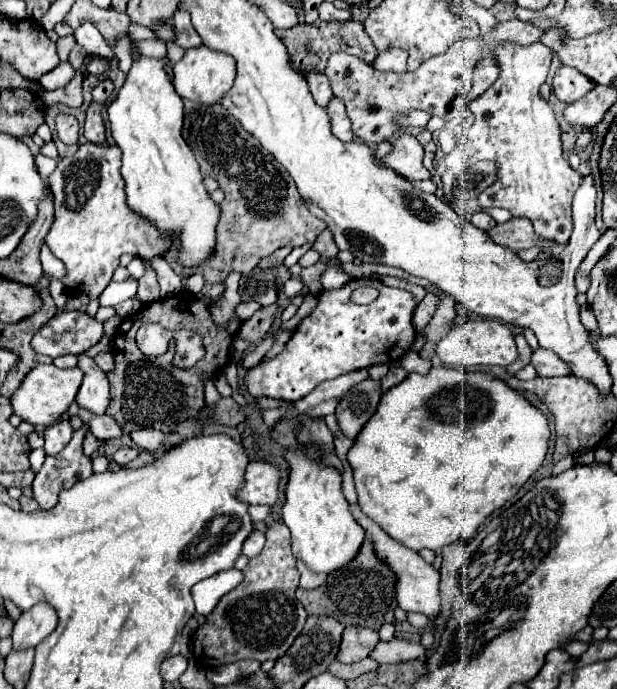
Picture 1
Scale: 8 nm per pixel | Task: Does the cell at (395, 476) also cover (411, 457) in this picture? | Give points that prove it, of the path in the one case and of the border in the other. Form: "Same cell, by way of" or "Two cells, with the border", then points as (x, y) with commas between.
Same cell, by way of (398, 464)

